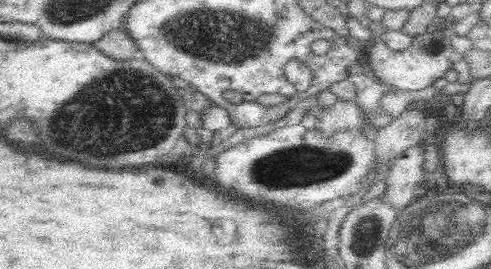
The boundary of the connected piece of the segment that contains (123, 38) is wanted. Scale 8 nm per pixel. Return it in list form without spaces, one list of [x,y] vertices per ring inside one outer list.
[[[125,16],[118,29],[110,30],[105,33],[95,44],[106,54],[114,59],[126,59],[134,57],[140,52],[136,40],[132,37],[130,30],[125,26]]]

